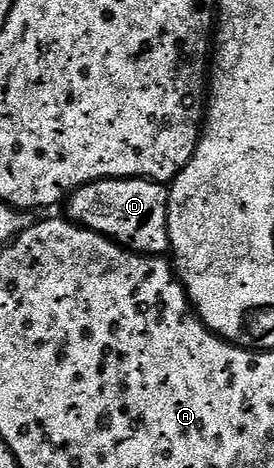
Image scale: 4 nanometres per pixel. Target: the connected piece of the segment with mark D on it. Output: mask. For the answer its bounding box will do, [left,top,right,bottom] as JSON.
[67,179,169,256]

